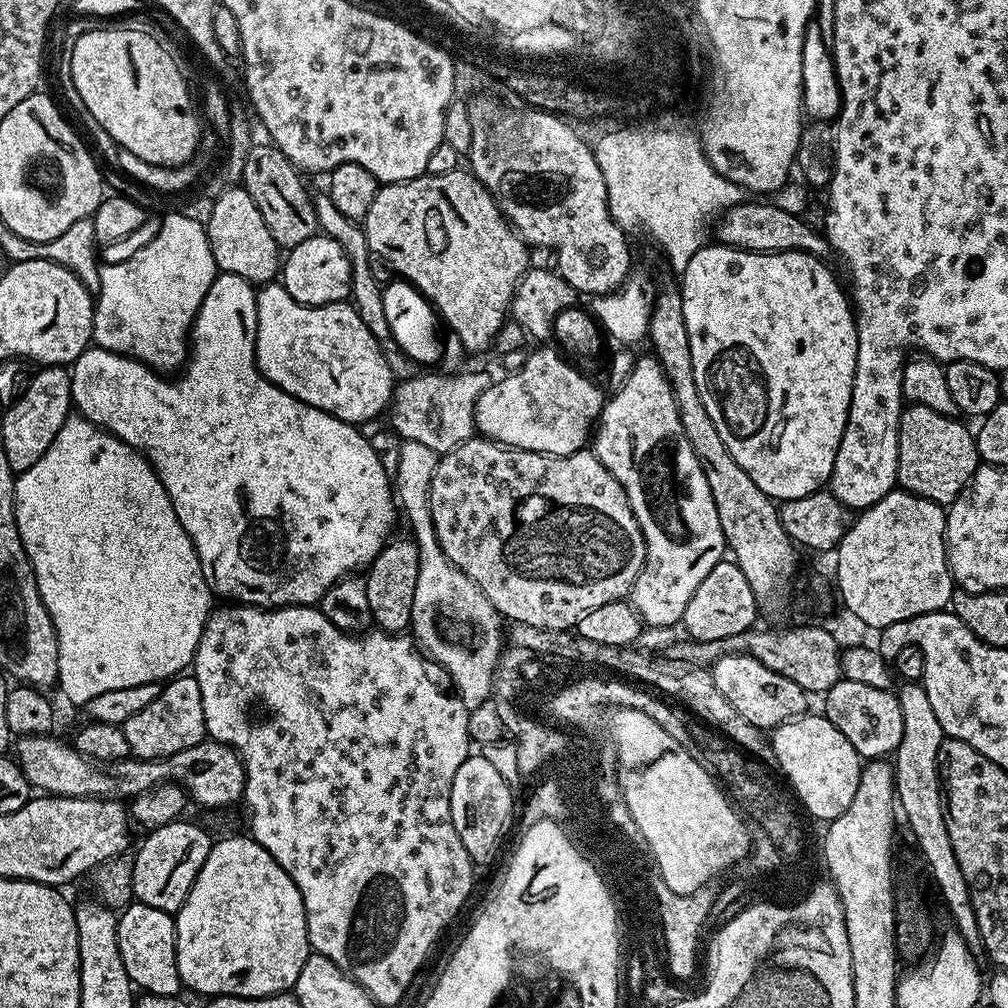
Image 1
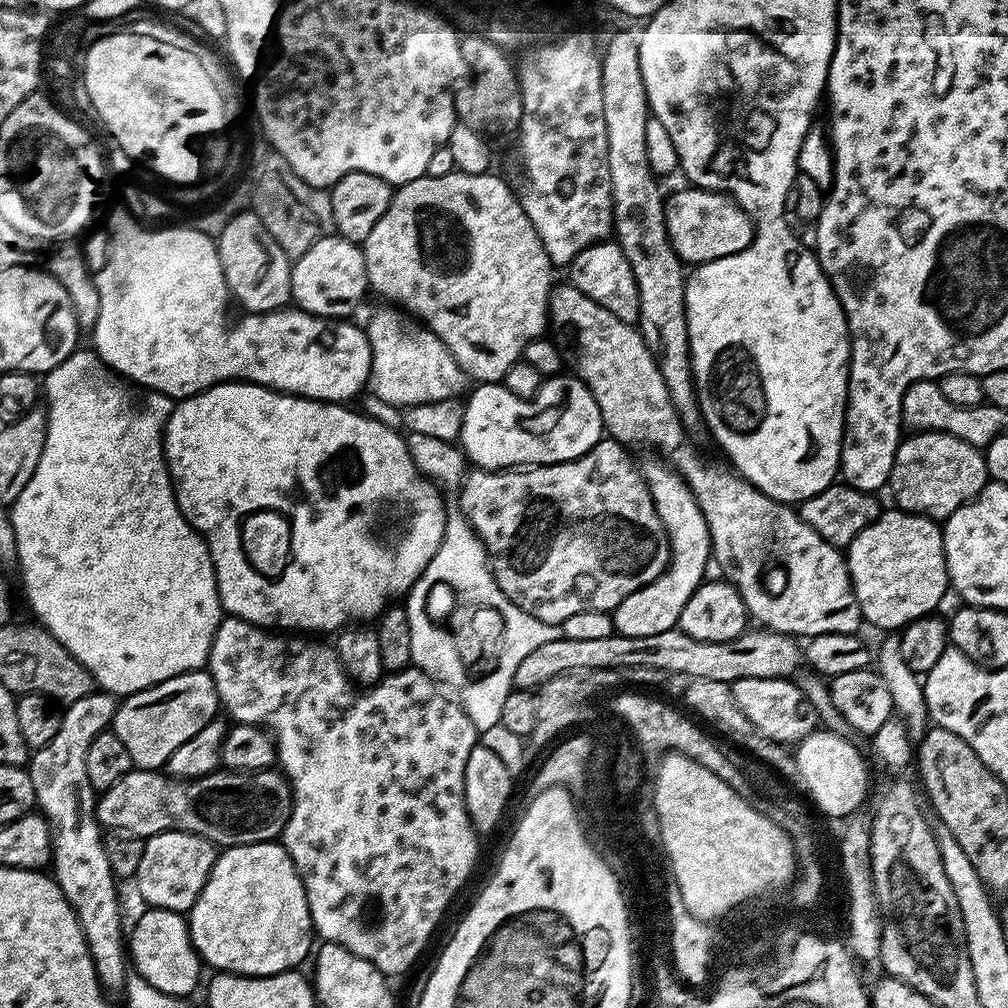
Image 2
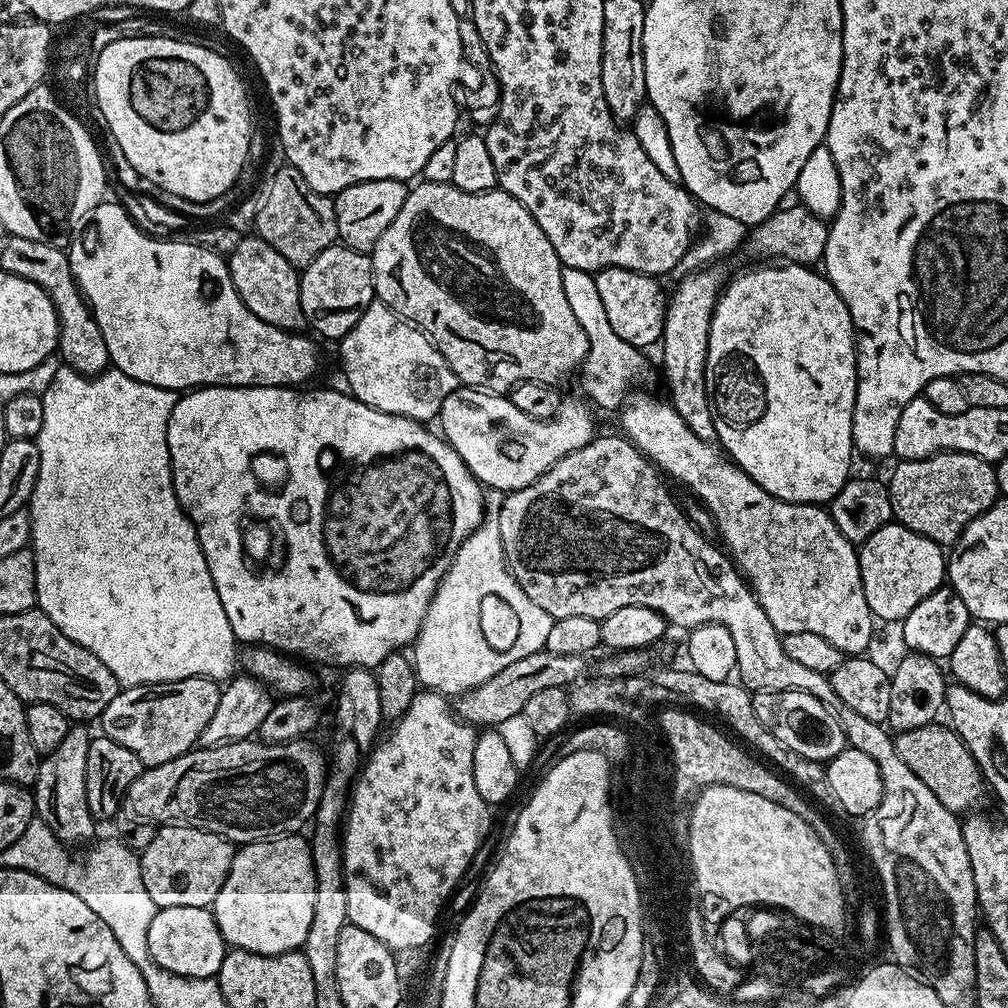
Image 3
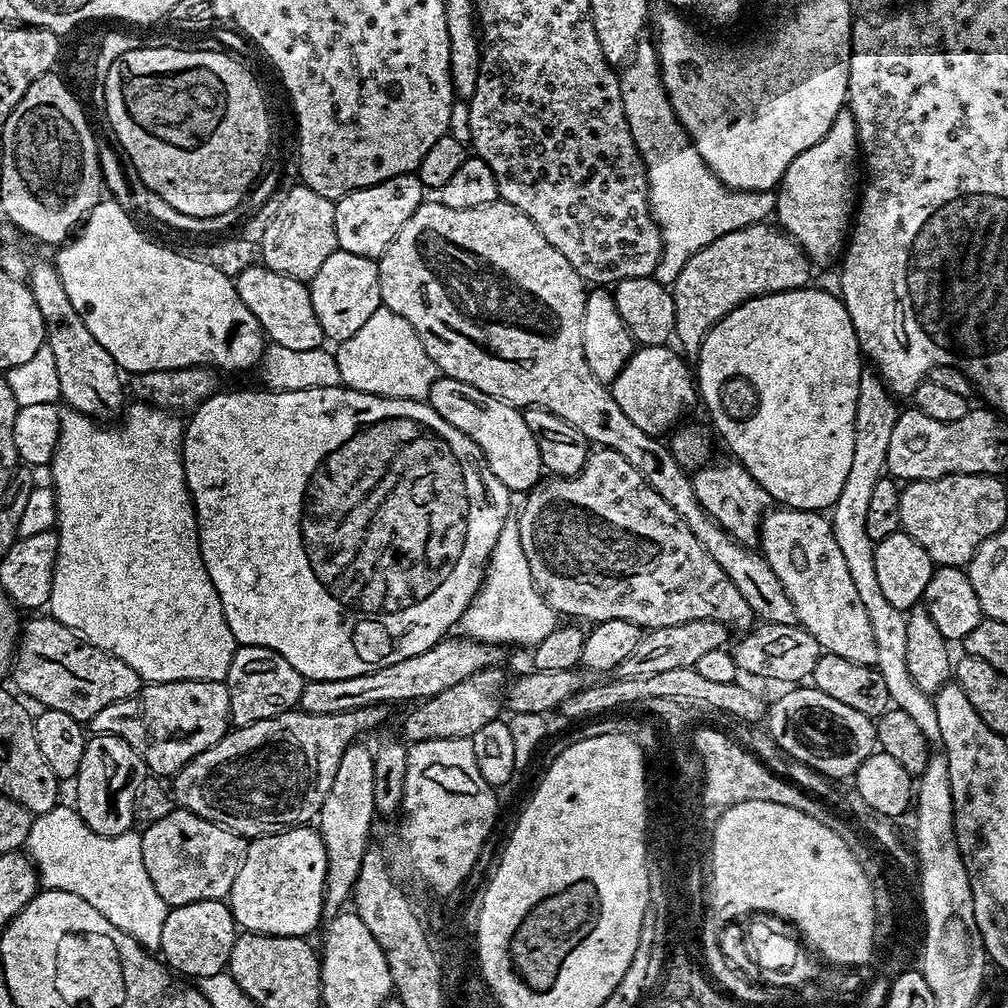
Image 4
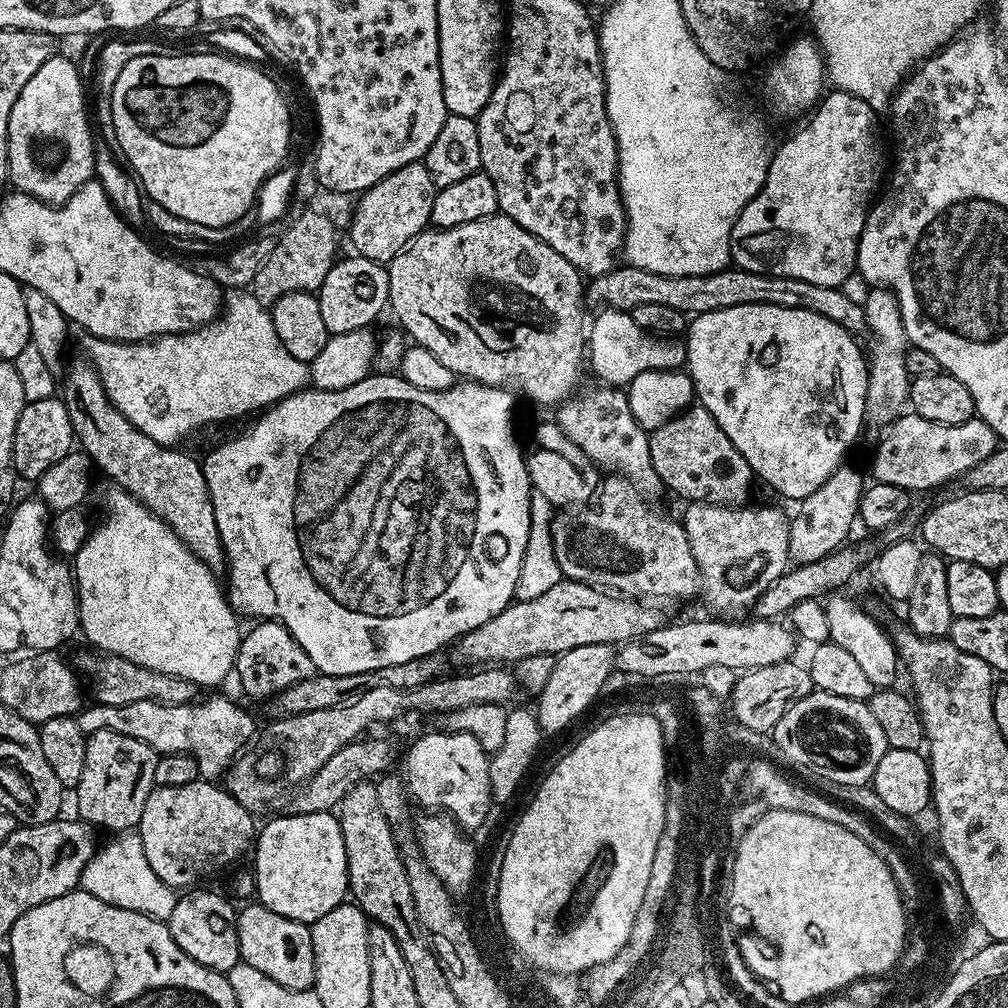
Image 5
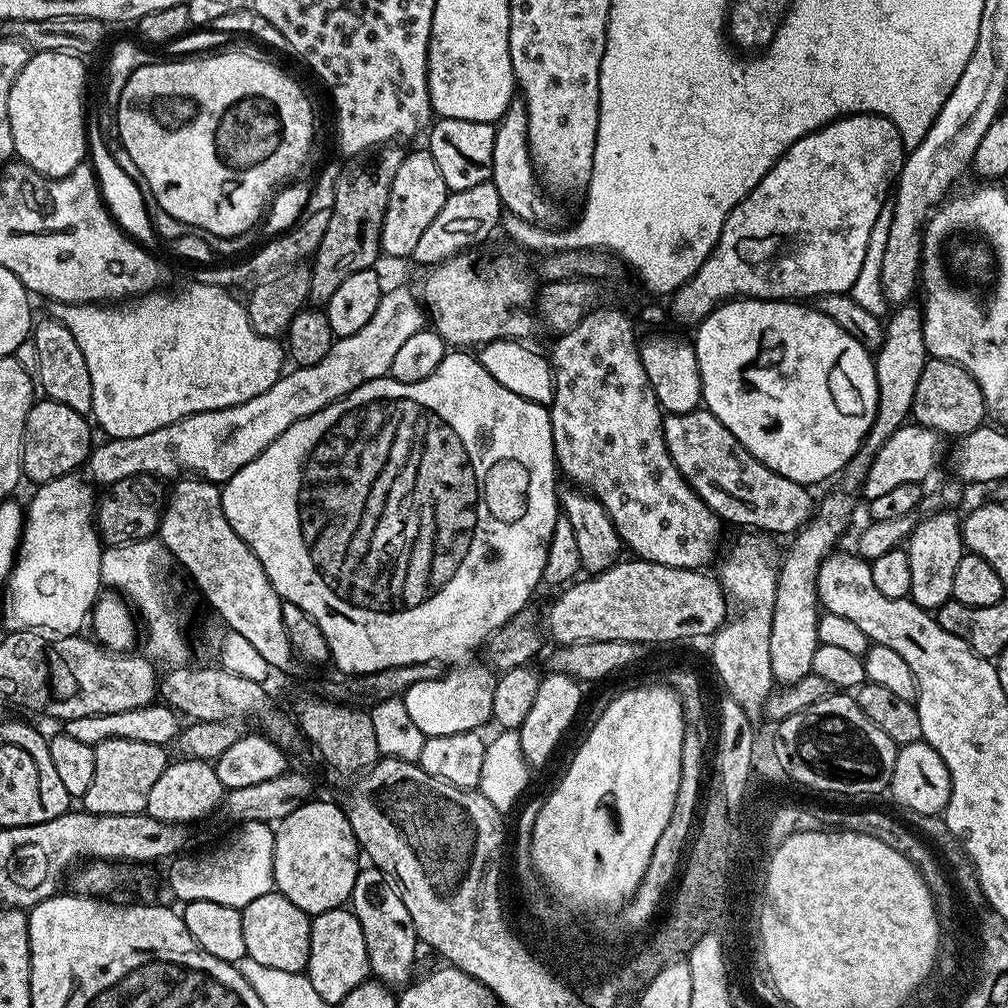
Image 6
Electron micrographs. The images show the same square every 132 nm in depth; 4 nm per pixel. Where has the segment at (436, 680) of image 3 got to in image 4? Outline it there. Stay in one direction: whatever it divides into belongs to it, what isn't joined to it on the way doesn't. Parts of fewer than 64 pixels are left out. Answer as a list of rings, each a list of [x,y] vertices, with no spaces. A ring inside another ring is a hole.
[[[506,522],[502,534],[498,534],[496,551],[492,553],[483,585],[475,599],[468,605],[462,617],[463,635],[483,644],[528,644],[535,646],[551,632],[554,613],[534,586],[530,562],[526,562],[526,550],[522,550],[522,534],[519,523]]]

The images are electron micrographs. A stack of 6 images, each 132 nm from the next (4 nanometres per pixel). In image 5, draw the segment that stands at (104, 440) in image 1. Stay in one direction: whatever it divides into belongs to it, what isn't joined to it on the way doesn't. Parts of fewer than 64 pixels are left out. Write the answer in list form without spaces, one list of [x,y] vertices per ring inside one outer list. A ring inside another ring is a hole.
[[[112,490],[108,496],[108,517],[100,525],[91,529],[89,538],[74,557],[74,583],[79,591],[80,628],[82,636],[89,640],[93,649],[104,654],[121,656],[138,666],[146,666],[150,670],[158,670],[162,674],[174,674],[178,678],[186,678],[198,686],[204,684],[220,684],[229,675],[233,675],[236,667],[236,651],[240,649],[242,627],[236,619],[234,611],[225,589],[216,581],[217,573],[200,561],[191,550],[170,530],[170,526],[162,518],[158,518],[145,504],[140,504],[131,494],[123,490]]]

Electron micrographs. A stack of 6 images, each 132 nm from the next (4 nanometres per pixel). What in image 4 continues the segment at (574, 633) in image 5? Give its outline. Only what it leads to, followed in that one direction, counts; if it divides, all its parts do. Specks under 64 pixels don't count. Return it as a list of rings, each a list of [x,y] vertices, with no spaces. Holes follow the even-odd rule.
[[[467,638],[452,639],[442,639],[430,650],[414,654],[414,658],[402,658],[402,662],[382,666],[370,674],[358,674],[354,678],[337,680],[307,681],[300,695],[299,711],[310,714],[338,714],[375,704],[392,706],[395,700],[429,700],[431,696],[442,694],[442,690],[450,690],[450,686],[458,686],[458,682],[470,678],[472,674],[478,674],[484,668],[497,667],[504,656],[505,649],[500,644],[483,644],[480,640]]]

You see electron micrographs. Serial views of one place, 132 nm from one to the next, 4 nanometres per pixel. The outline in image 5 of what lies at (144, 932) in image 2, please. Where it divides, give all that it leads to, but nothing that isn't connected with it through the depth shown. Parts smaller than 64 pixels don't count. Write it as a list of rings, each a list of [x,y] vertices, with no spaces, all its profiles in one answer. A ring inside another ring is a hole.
[[[200,890],[189,891],[177,899],[174,910],[166,921],[168,929],[174,938],[174,942],[178,942],[178,946],[182,946],[182,950],[186,950],[186,954],[190,954],[190,958],[194,958],[194,962],[198,962],[207,968],[213,968],[215,972],[226,974],[235,964],[241,963],[238,926],[236,925],[237,909],[235,907],[232,909],[231,902],[226,897],[219,896],[216,892],[196,891]]]

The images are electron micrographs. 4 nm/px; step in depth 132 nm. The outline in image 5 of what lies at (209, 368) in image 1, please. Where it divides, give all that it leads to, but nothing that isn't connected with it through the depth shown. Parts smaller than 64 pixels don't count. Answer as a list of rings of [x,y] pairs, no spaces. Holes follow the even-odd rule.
[[[369,374],[369,376],[367,376],[367,377],[366,377],[366,379],[364,379],[364,380],[363,380],[363,381],[362,381],[362,382],[354,382],[354,386],[346,386],[346,387],[345,387],[345,388],[343,388],[343,389],[342,389],[342,390],[338,390],[338,391],[337,391],[337,392],[321,392],[321,391],[319,391],[319,390],[301,390],[301,391],[299,391],[299,392],[296,392],[296,393],[295,393],[295,394],[294,394],[294,395],[292,395],[292,396],[288,396],[288,397],[287,397],[287,398],[286,398],[286,399],[285,399],[285,400],[279,400],[279,401],[278,401],[278,402],[277,402],[277,404],[275,404],[275,405],[274,405],[274,406],[273,406],[273,407],[271,407],[271,408],[269,408],[269,409],[267,409],[267,410],[265,410],[265,411],[263,411],[263,412],[261,412],[261,413],[259,413],[259,416],[258,416],[258,419],[257,419],[257,420],[260,420],[260,421],[258,421],[258,422],[257,422],[257,424],[256,424],[256,425],[254,425],[254,426],[253,426],[253,428],[252,428],[252,429],[250,429],[250,430],[249,430],[249,432],[244,432],[244,433],[242,433],[242,434],[241,434],[241,436],[236,436],[236,437],[234,437],[234,438],[233,438],[233,440],[228,440],[228,441],[226,441],[226,442],[225,442],[225,444],[224,444],[224,445],[222,445],[222,446],[221,446],[221,448],[216,448],[216,449],[214,449],[214,450],[213,450],[213,452],[212,452],[212,453],[210,453],[210,454],[209,454],[209,456],[208,456],[208,457],[206,457],[206,458],[205,458],[205,457],[203,457],[203,460],[202,460],[202,467],[203,467],[203,469],[204,469],[204,473],[205,473],[205,474],[206,474],[206,482],[207,482],[207,483],[208,483],[208,489],[209,489],[209,490],[210,490],[210,498],[211,498],[211,499],[212,499],[212,501],[213,501],[213,502],[214,502],[214,522],[218,522],[218,532],[219,532],[219,534],[220,534],[220,537],[221,537],[221,538],[222,538],[222,546],[223,546],[223,547],[224,547],[224,558],[225,558],[225,561],[226,561],[226,573],[227,573],[227,572],[228,572],[228,584],[227,584],[227,580],[226,580],[226,586],[227,586],[227,589],[228,589],[228,596],[229,596],[229,599],[230,599],[230,603],[231,603],[231,605],[232,605],[232,607],[233,607],[233,609],[235,609],[235,611],[236,611],[236,612],[237,612],[237,613],[240,613],[240,614],[243,614],[243,612],[249,612],[249,614],[250,614],[250,615],[252,615],[252,616],[256,616],[256,617],[255,617],[255,618],[263,618],[263,619],[266,619],[266,620],[277,620],[277,622],[278,622],[278,623],[279,623],[279,624],[284,624],[284,625],[285,625],[285,626],[286,626],[286,630],[290,630],[290,634],[291,634],[291,635],[292,635],[292,637],[293,637],[293,638],[294,638],[294,639],[295,639],[295,640],[296,640],[296,641],[297,641],[297,642],[298,642],[298,646],[302,646],[302,650],[306,650],[306,654],[310,654],[310,662],[314,662],[314,666],[315,666],[315,667],[316,667],[316,671],[317,671],[317,673],[320,673],[320,674],[362,674],[362,673],[363,673],[363,672],[373,672],[373,671],[374,671],[374,670],[378,670],[378,669],[379,669],[379,668],[385,668],[385,667],[386,667],[386,666],[394,666],[394,665],[395,665],[395,664],[397,664],[397,663],[398,663],[398,662],[410,662],[410,661],[411,661],[411,660],[413,660],[413,659],[414,659],[414,658],[418,658],[418,657],[419,657],[419,656],[431,656],[431,655],[433,655],[433,654],[436,654],[436,653],[439,653],[439,652],[440,652],[440,651],[441,651],[441,650],[444,650],[444,649],[440,649],[440,648],[444,648],[444,647],[446,647],[446,646],[447,646],[447,644],[448,644],[448,643],[449,643],[449,644],[448,644],[448,646],[449,646],[449,645],[451,645],[451,644],[452,644],[452,643],[453,643],[453,642],[455,642],[455,641],[457,641],[457,640],[459,640],[459,639],[460,639],[460,637],[461,637],[461,636],[465,636],[465,634],[467,634],[467,633],[468,633],[468,632],[473,632],[473,631],[474,631],[474,629],[476,629],[476,628],[477,628],[477,627],[478,627],[478,626],[482,626],[482,625],[483,625],[483,624],[485,624],[485,623],[486,623],[486,622],[490,622],[490,618],[494,618],[494,617],[495,617],[495,616],[497,616],[497,615],[498,615],[498,614],[502,614],[502,610],[506,610],[506,609],[507,609],[507,608],[508,608],[508,605],[509,605],[509,604],[511,604],[511,603],[513,603],[513,601],[515,601],[515,600],[516,600],[516,587],[517,587],[517,586],[518,586],[518,582],[519,582],[519,581],[520,581],[520,571],[522,571],[522,569],[523,569],[523,568],[524,568],[524,556],[525,556],[525,555],[526,555],[526,554],[527,554],[527,553],[528,553],[528,539],[529,539],[529,538],[530,538],[530,534],[531,534],[531,533],[532,533],[532,497],[533,497],[533,495],[534,495],[534,489],[533,489],[533,487],[532,487],[532,478],[531,478],[531,475],[530,475],[530,464],[529,464],[529,461],[528,461],[528,460],[527,460],[527,459],[526,459],[526,456],[525,456],[525,453],[524,453],[524,456],[523,456],[523,454],[522,454],[522,453],[520,453],[520,444],[519,444],[519,442],[518,442],[518,441],[516,441],[516,436],[515,436],[515,434],[514,434],[514,433],[512,433],[512,399],[514,399],[514,396],[513,396],[513,393],[512,393],[512,392],[511,392],[511,391],[509,391],[509,389],[506,389],[506,388],[492,388],[492,387],[491,387],[491,386],[490,386],[490,385],[489,385],[489,384],[478,384],[478,383],[475,383],[475,382],[457,382],[457,383],[455,383],[455,384],[453,384],[453,385],[452,385],[452,387],[451,387],[451,388],[447,388],[447,390],[446,390],[446,391],[445,391],[445,392],[431,392],[431,391],[430,391],[430,390],[418,390],[418,386],[410,386],[410,382],[406,382],[406,381],[405,381],[405,380],[403,380],[403,379],[402,379],[402,378],[401,378],[401,376],[400,376],[400,375],[398,375],[398,374]]]

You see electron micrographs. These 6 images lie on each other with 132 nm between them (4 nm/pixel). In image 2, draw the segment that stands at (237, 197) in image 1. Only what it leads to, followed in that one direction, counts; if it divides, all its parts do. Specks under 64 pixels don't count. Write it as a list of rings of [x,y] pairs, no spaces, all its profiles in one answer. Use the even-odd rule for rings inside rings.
[[[255,211],[240,212],[226,222],[226,230],[216,240],[218,258],[222,262],[222,274],[231,299],[244,307],[248,314],[277,312],[279,308],[289,307],[292,300],[292,264],[290,258],[270,238],[270,230],[262,226]]]

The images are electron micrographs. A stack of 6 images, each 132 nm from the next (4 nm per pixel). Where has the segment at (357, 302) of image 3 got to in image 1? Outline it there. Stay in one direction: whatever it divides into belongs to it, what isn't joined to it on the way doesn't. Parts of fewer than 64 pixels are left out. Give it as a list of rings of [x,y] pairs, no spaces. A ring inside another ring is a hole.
[[[323,234],[298,242],[298,246],[283,257],[282,283],[290,298],[311,308],[347,301],[352,294],[352,267],[346,258],[346,250]]]

